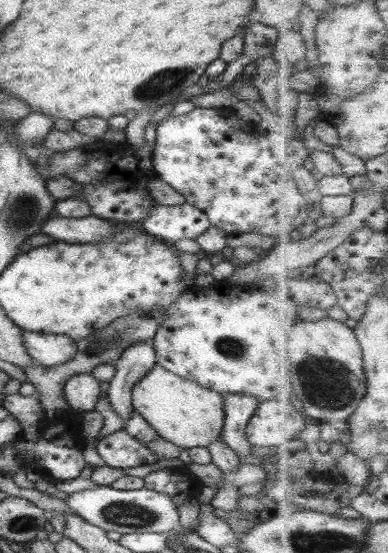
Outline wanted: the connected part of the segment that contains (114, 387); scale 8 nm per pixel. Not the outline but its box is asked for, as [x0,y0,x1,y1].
[107,341,156,421]

